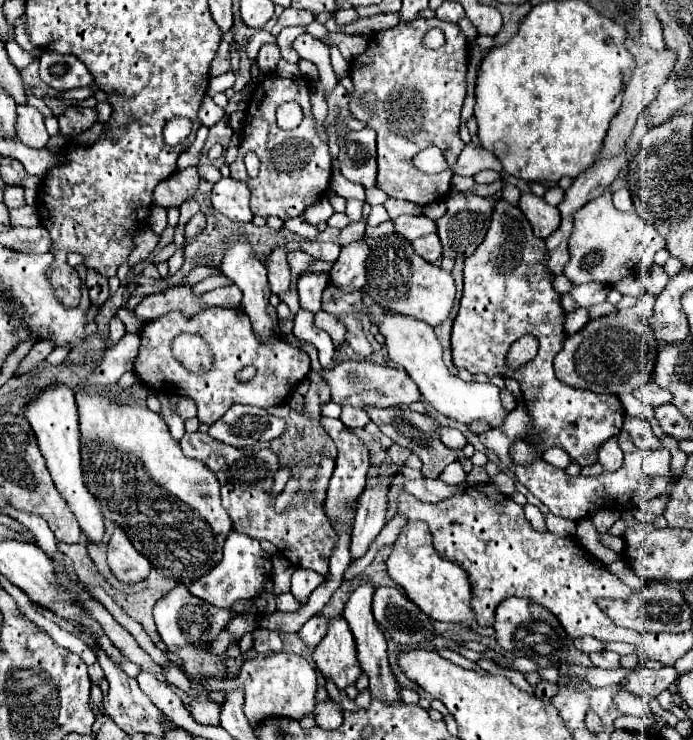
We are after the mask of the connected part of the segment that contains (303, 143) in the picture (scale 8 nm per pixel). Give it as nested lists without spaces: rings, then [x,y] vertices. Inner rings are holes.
[[[266,74],[262,82],[256,86],[248,110],[246,110],[246,126],[242,134],[242,144],[238,148],[236,162],[230,164],[230,176],[248,184],[252,192],[252,212],[256,216],[268,218],[278,216],[280,220],[290,220],[300,216],[308,206],[316,204],[332,178],[332,158],[328,144],[316,132],[316,122],[312,118],[312,88],[306,78],[282,78],[278,74]],[[284,102],[298,102],[304,110],[304,120],[294,130],[280,130],[276,124],[276,108]],[[256,152],[260,158],[260,174],[250,178],[244,168],[244,154]]]

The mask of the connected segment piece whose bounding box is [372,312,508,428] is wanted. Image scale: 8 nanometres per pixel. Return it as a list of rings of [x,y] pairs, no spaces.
[[[390,312],[382,316],[372,316],[372,322],[380,326],[380,334],[384,334],[386,338],[390,360],[402,366],[410,374],[410,378],[416,382],[426,402],[432,404],[440,414],[444,414],[450,420],[468,424],[468,426],[476,420],[484,420],[490,428],[500,428],[504,424],[504,418],[508,412],[502,406],[500,388],[490,382],[488,384],[464,382],[460,376],[452,374],[442,360],[442,346],[434,330],[428,324],[412,316],[400,316],[400,314],[390,314]]]

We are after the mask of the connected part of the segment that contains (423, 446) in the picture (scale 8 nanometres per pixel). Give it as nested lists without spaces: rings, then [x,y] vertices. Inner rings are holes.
[[[364,406],[366,414],[370,416],[370,420],[396,444],[410,448],[414,454],[420,456],[422,464],[422,474],[426,478],[438,478],[440,472],[444,470],[444,466],[448,466],[452,460],[456,460],[456,456],[440,442],[438,434],[436,434],[436,420],[426,416],[426,414],[418,414],[412,410],[404,410],[402,406],[388,406],[388,408],[378,408],[378,406]]]

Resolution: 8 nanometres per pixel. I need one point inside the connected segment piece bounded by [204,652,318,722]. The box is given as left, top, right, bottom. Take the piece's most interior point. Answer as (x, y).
(279, 683)

